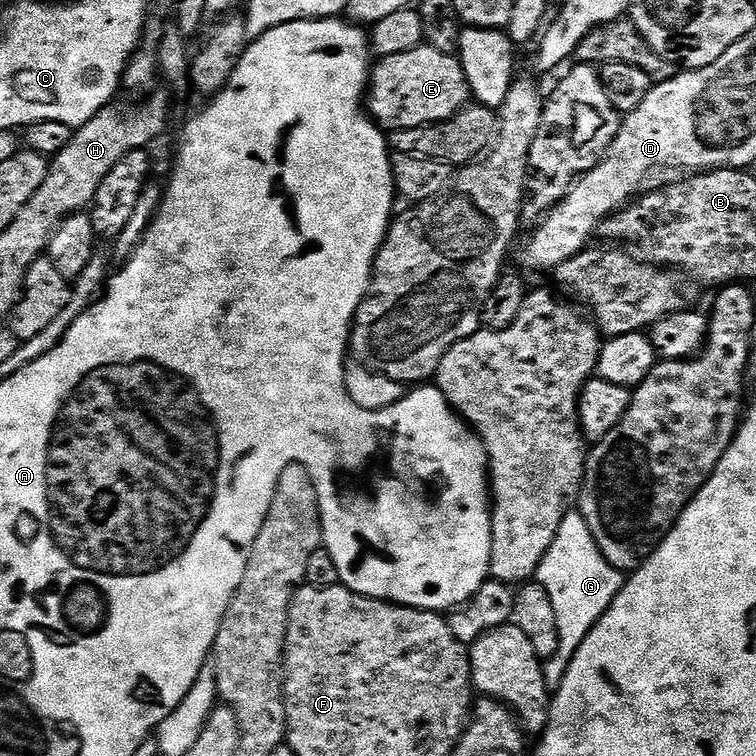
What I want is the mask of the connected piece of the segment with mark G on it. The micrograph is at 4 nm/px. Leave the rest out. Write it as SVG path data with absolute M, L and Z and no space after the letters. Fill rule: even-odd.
M579 510L566 513L534 577L535 583L550 594L550 603L554 606L556 650L543 661L544 681L549 690L559 688L578 646L582 646L586 634L602 618L602 614L606 614L610 602L614 602L622 590L625 579L625 573L610 566L602 550L598 550L598 542L594 542L594 534L590 534L584 515Z

